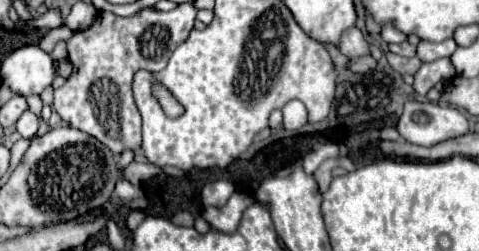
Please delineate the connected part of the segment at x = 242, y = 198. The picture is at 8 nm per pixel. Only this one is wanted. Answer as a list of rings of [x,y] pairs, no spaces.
[[[235,193],[231,195],[231,199],[223,205],[223,207],[207,207],[203,211],[203,217],[211,223],[213,229],[223,231],[223,233],[231,233],[237,229],[243,211],[255,203],[255,199],[247,193]]]

